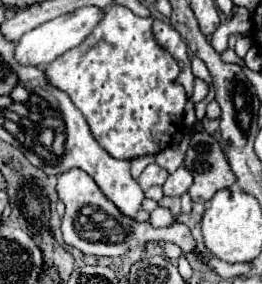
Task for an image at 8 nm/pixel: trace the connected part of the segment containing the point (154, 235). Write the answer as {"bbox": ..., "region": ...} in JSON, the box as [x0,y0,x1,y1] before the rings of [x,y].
{"bbox":[58,168,194,256],"region":[[[74,168],[58,178],[58,196],[66,206],[66,214],[62,218],[62,234],[66,244],[78,248],[84,254],[94,256],[120,256],[138,244],[146,244],[150,240],[168,240],[182,248],[182,252],[194,250],[194,238],[190,236],[190,228],[186,224],[174,222],[166,228],[152,228],[150,222],[136,222],[124,216],[98,188],[98,184],[84,170]]]}

